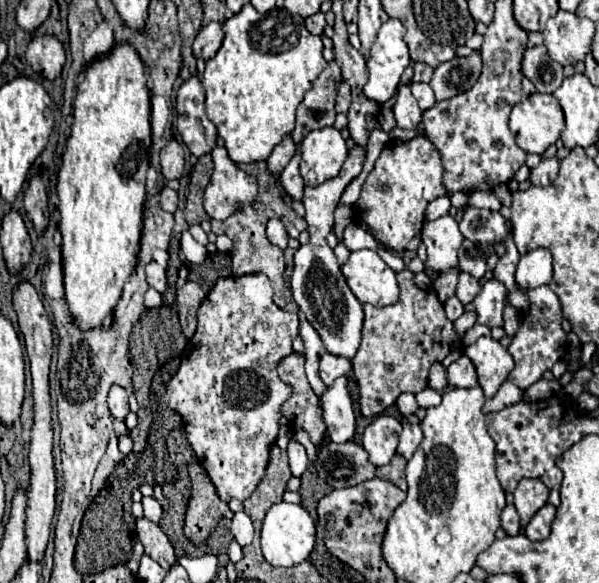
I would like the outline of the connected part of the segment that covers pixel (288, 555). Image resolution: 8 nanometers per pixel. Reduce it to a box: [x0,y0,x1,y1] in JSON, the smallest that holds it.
[262,504,316,566]

